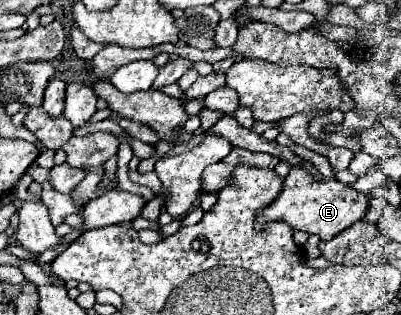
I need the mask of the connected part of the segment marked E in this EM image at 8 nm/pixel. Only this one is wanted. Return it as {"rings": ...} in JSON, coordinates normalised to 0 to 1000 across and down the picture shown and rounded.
{"rings":[[[753,530],[723,537],[718,562],[708,568],[703,613],[663,657],[638,676],[633,721],[648,733],[673,702],[708,702],[728,727],[748,727],[778,746],[793,746],[803,765],[823,765],[848,733],[868,727],[878,708],[898,702],[913,683],[918,619],[893,613],[888,600],[848,581],[848,575],[783,575],[768,543]]]}

